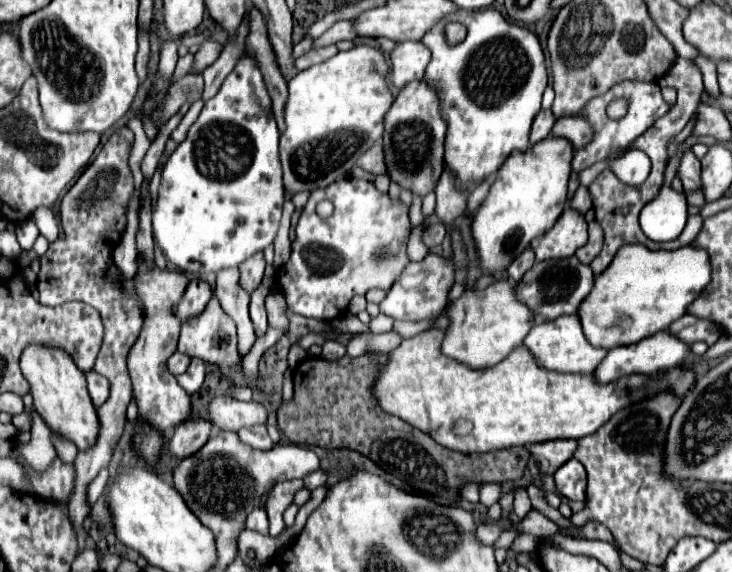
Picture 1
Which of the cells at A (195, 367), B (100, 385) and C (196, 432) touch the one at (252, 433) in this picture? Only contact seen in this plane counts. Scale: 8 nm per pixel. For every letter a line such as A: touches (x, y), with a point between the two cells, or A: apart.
A: apart
B: apart
C: apart

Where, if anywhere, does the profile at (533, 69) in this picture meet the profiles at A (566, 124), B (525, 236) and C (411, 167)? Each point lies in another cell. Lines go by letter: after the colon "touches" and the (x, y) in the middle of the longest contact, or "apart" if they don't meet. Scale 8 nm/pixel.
A: apart
B: touches (507, 158)
C: touches (441, 117)

